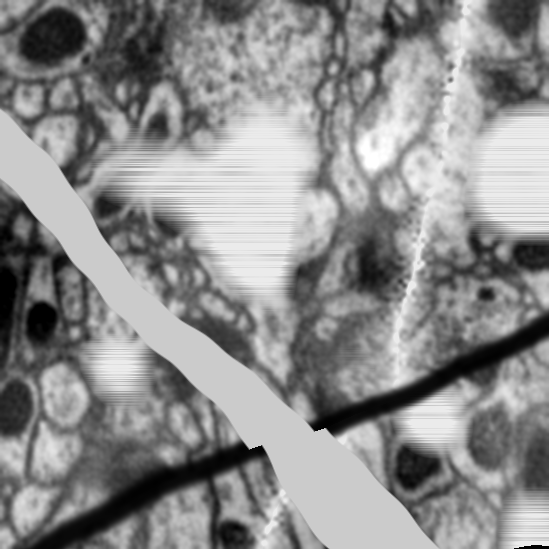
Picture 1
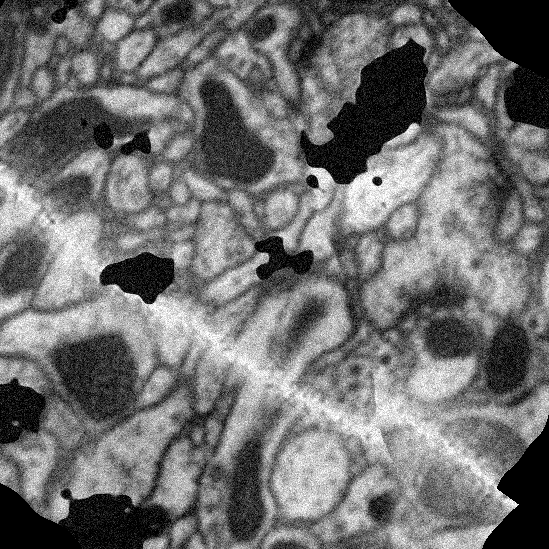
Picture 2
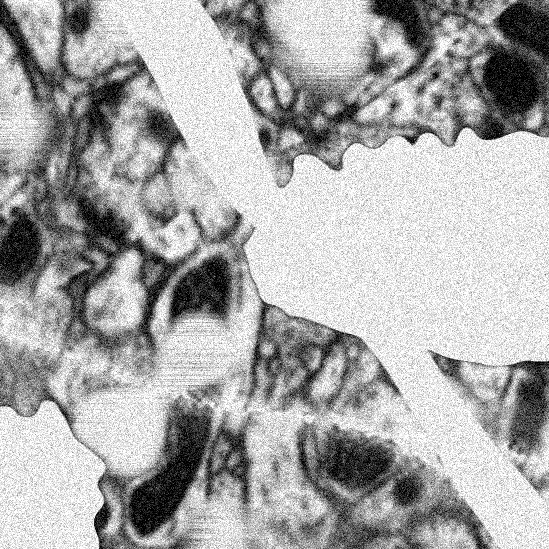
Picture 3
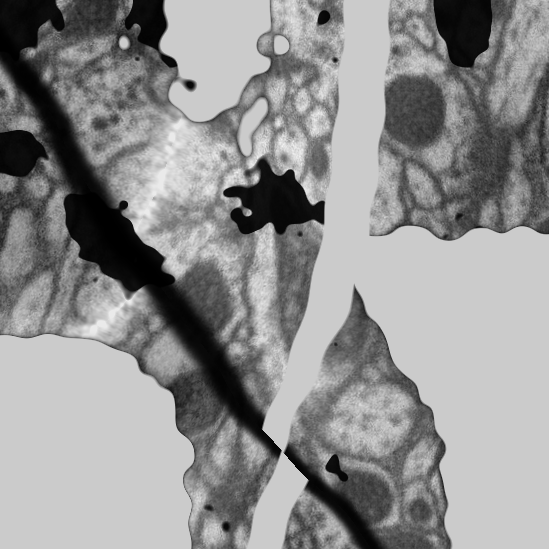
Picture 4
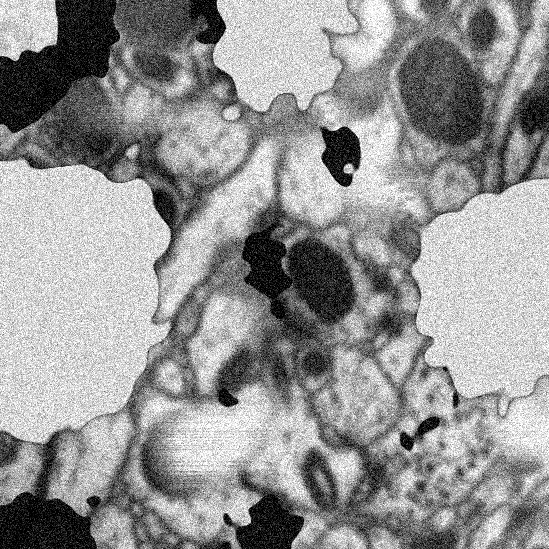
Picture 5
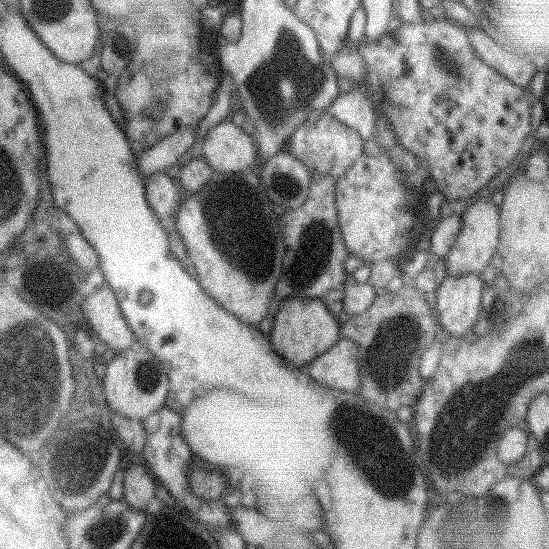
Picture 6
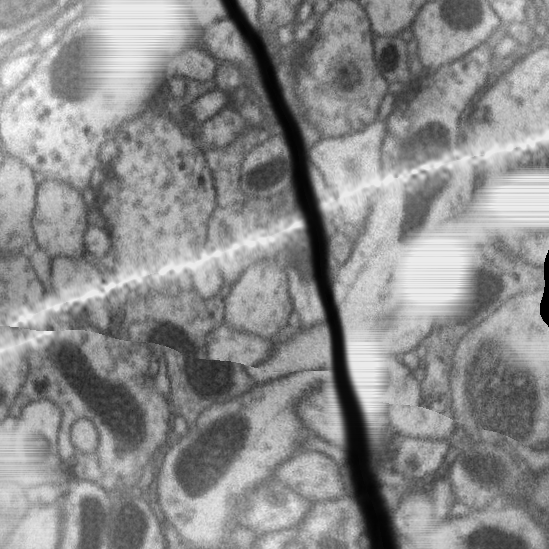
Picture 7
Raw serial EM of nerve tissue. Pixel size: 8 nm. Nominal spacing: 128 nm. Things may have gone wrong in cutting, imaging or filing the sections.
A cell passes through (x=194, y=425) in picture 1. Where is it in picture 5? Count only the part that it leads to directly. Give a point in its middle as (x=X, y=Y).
(x=372, y=250)

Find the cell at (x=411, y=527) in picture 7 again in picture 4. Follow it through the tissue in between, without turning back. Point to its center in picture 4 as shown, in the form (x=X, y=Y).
(x=421, y=458)

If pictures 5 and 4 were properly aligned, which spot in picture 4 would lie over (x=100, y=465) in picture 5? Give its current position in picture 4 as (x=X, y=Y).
(x=490, y=105)

